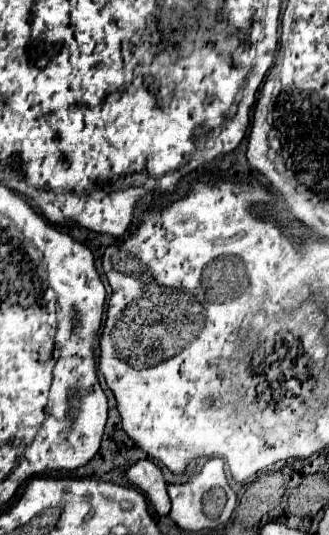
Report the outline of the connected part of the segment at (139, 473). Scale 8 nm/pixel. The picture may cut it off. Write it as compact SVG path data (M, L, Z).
M137 461L135 465L127 467L127 481L135 485L155 507L159 515L167 515L171 509L167 497L167 485L161 475L161 469L151 461Z

